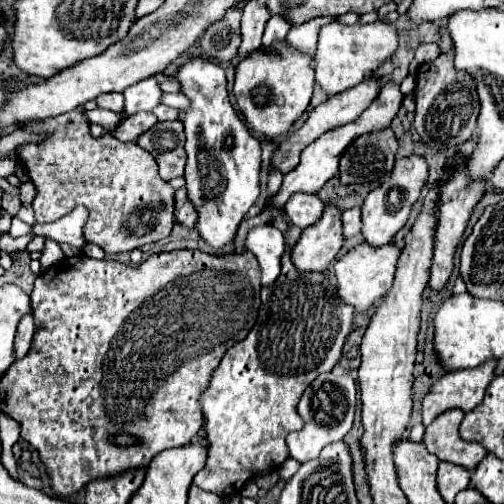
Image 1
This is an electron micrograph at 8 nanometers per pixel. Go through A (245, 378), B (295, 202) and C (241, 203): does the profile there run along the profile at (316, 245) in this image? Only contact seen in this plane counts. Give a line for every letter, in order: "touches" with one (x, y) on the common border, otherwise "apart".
A: touches (303, 270)
B: touches (318, 220)
C: apart

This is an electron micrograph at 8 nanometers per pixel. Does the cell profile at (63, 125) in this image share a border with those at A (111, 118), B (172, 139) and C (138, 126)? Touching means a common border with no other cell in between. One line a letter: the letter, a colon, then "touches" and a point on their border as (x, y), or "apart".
A: touches (85, 117)
B: touches (155, 160)
C: touches (121, 140)

